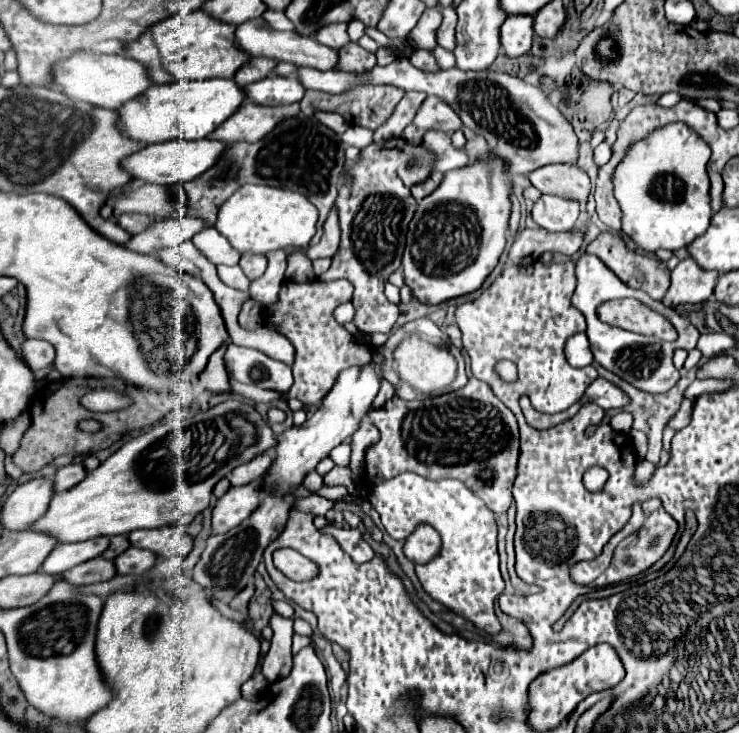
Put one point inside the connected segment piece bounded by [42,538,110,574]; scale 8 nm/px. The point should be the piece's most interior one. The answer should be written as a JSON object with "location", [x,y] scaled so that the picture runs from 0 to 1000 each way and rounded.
{"location":[87,759]}

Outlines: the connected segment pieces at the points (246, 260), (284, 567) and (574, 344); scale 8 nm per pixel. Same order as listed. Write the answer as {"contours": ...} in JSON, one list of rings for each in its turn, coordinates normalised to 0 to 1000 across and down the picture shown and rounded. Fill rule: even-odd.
{"contours":[[[[330,347],[325,355],[325,366],[336,379],[352,379],[360,368],[360,349],[346,349],[346,347]]],[[[379,748],[371,753],[371,772],[390,786],[392,791],[419,791],[430,783],[430,775],[422,764],[409,761],[403,753],[392,753],[390,748]]],[[[777,456],[766,464],[766,491],[771,499],[777,502],[790,502],[796,497],[801,497],[801,480],[796,472],[796,461],[793,456]]]]}

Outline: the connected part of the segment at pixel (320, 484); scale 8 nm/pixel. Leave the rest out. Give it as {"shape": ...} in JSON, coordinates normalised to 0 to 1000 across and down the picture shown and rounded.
{"shape":[[[419,644],[419,647],[411,652],[411,663],[414,663],[414,668],[419,668],[422,674],[428,674],[433,666],[438,666],[438,655],[436,655],[433,647]]]}

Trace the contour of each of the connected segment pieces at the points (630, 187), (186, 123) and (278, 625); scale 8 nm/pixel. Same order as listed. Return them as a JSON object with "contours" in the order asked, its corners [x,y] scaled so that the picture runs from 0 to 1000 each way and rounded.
{"contours":[[[[909,166],[896,172],[896,177],[882,177],[874,188],[858,194],[847,210],[844,218],[831,229],[828,248],[831,248],[831,270],[839,278],[842,286],[842,317],[850,319],[863,338],[874,344],[888,344],[893,338],[899,341],[917,341],[931,336],[936,327],[950,322],[958,314],[963,284],[961,284],[961,246],[955,224],[961,218],[961,202],[934,172],[926,166]]],[[[273,109],[273,112],[233,112],[233,115],[206,115],[195,128],[165,142],[160,153],[162,177],[195,196],[214,196],[238,188],[271,191],[279,188],[290,172],[298,172],[319,147],[330,139],[333,128],[314,109]]],[[[371,835],[365,840],[365,857],[371,859],[371,868],[365,873],[365,887],[355,903],[355,920],[360,922],[360,928],[373,930],[379,925],[387,925],[395,914],[395,843],[384,843]]]]}

